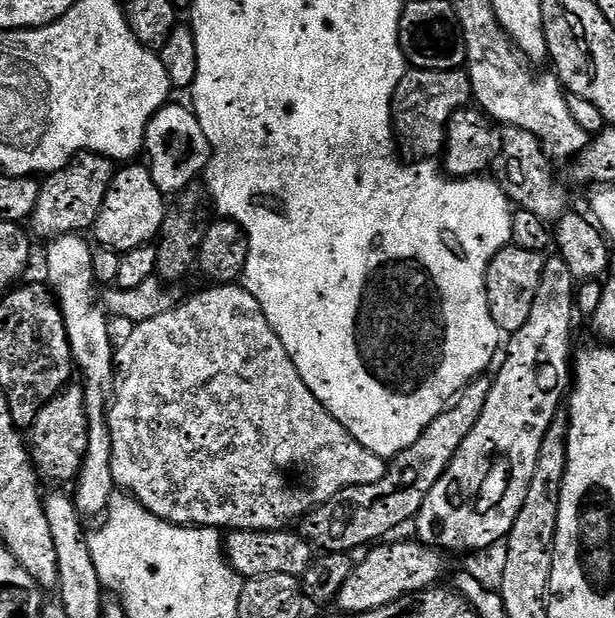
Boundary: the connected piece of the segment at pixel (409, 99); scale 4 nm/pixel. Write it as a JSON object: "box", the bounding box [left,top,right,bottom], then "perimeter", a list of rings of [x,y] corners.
{"box":[391,68,471,159],"perimeter":[[[408,68],[397,83],[397,91],[391,100],[391,119],[402,152],[404,149],[411,159],[438,158],[443,153],[451,116],[471,100],[471,79],[463,69],[429,71]]]}

